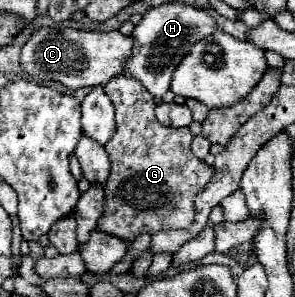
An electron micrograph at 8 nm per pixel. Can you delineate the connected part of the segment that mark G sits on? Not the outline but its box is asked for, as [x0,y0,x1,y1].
[99,76,213,242]

